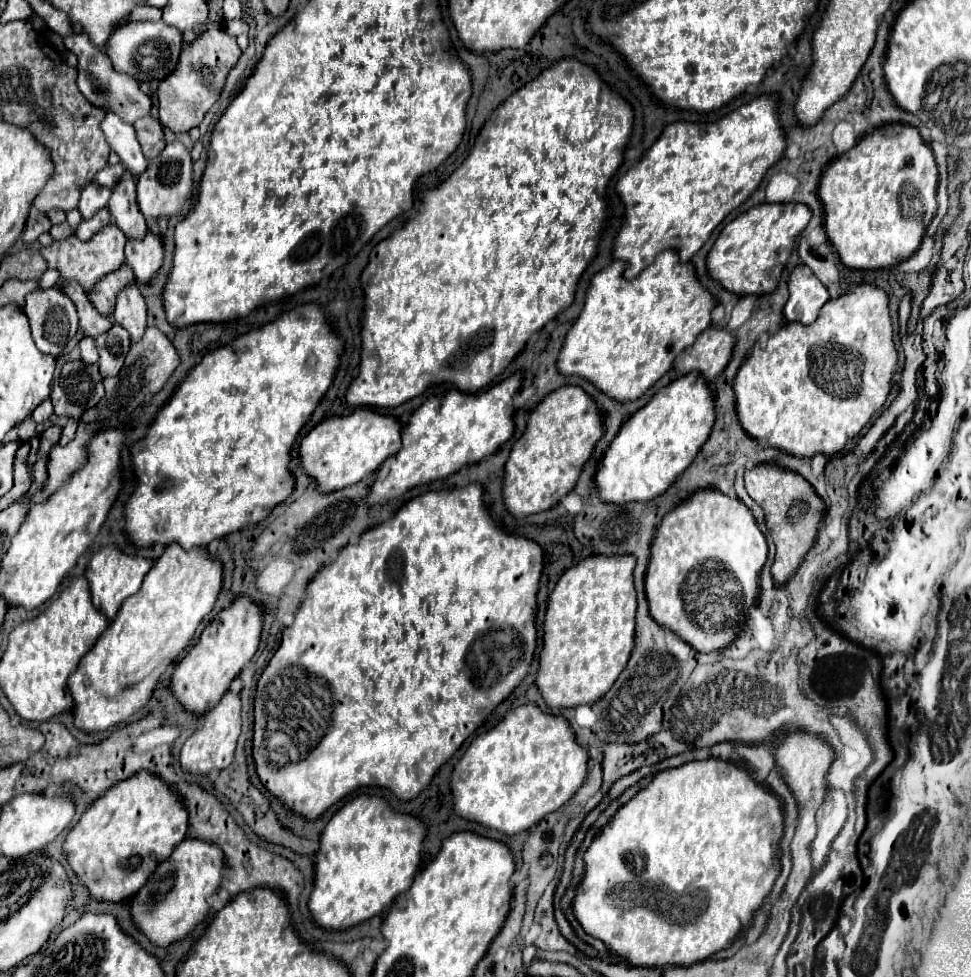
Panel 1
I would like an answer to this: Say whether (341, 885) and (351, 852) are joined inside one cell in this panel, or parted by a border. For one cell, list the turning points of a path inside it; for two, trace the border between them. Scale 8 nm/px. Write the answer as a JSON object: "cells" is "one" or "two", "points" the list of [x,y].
{"cells":"one","points":[[345,869]]}

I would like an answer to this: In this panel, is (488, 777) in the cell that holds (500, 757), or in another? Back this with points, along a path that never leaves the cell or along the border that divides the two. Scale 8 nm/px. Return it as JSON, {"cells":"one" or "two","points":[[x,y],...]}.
{"cells":"one","points":[[492,767]]}

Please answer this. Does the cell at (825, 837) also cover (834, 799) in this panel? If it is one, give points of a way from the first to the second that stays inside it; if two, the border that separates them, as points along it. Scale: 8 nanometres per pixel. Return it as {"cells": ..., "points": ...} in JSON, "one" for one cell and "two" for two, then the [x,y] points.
{"cells":"one","points":[[835,817]]}

